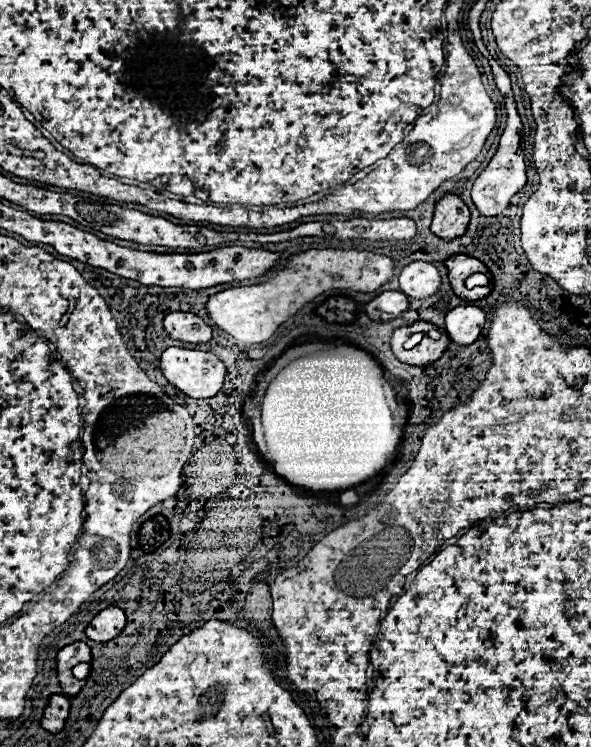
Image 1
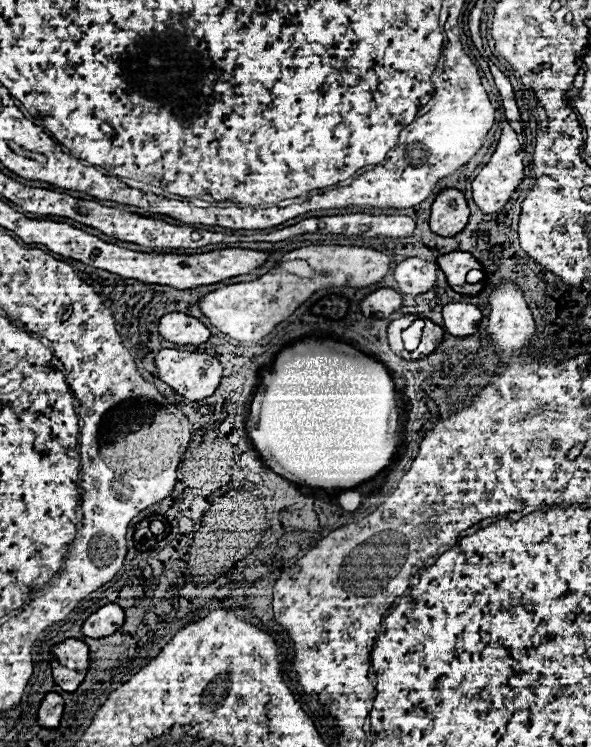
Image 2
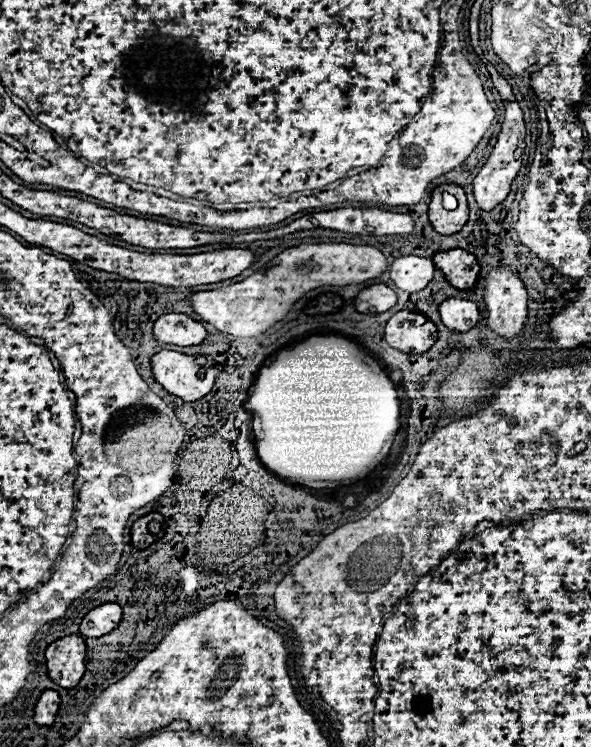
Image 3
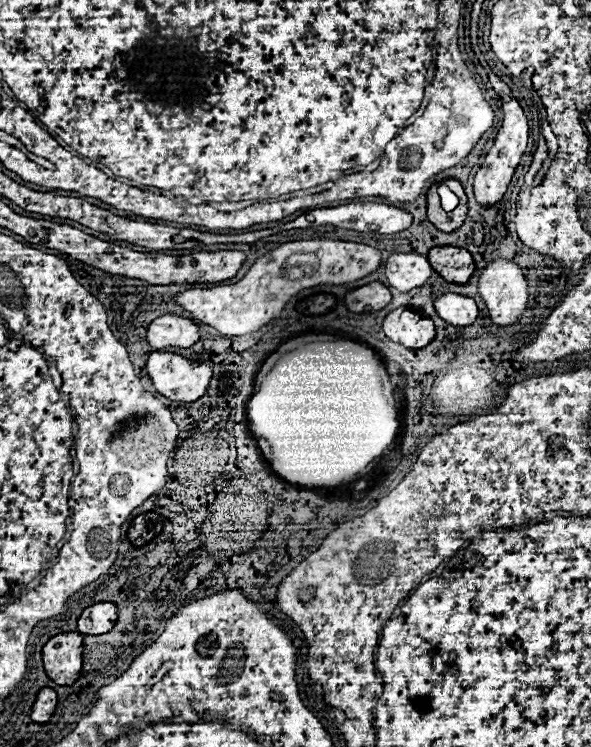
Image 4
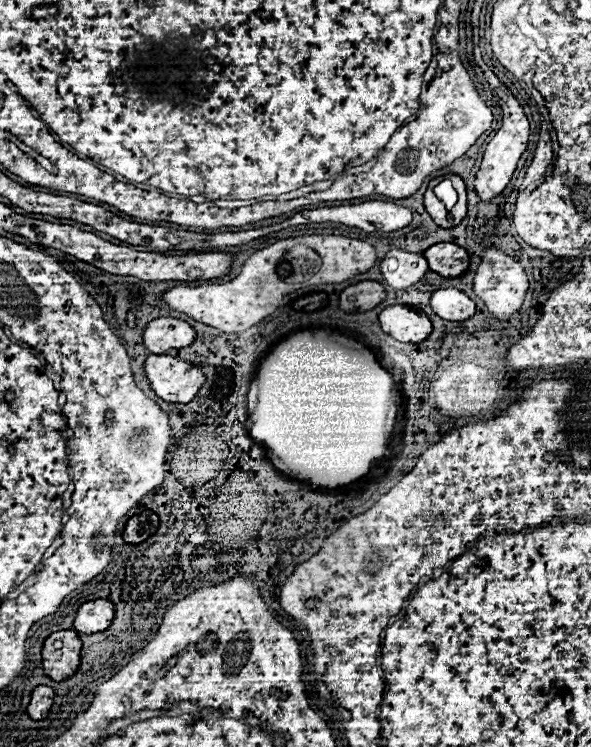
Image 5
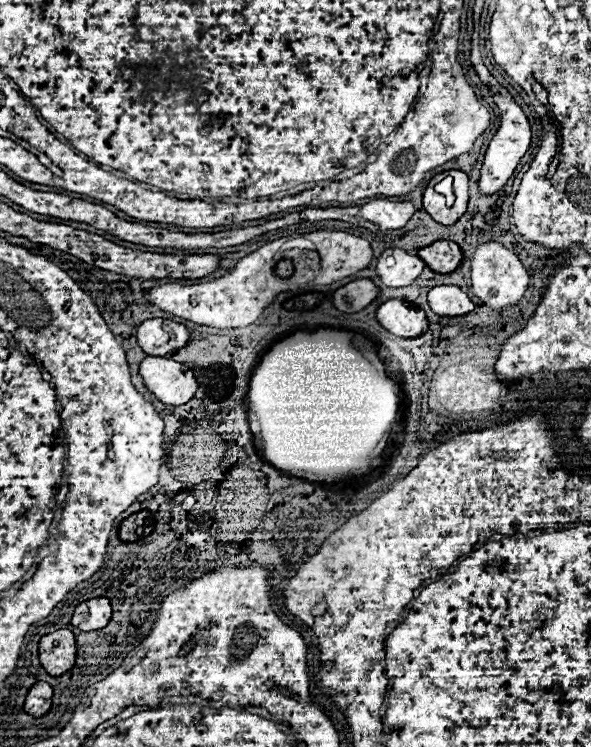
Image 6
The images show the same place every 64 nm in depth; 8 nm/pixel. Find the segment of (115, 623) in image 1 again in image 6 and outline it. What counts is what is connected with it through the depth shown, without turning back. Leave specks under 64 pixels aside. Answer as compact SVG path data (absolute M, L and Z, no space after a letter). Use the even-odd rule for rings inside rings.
M92 598L76 606L72 624L80 628L82 632L94 632L104 628L110 622L112 616L112 606L108 598Z

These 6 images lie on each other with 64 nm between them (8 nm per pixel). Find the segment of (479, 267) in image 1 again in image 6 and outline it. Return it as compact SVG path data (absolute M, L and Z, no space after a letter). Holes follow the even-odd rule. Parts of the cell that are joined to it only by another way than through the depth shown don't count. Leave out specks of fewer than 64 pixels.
M438 240L436 244L422 248L418 252L418 256L428 264L428 268L432 268L440 274L454 272L464 258L462 248L458 244L452 244L452 242L446 242L446 240Z

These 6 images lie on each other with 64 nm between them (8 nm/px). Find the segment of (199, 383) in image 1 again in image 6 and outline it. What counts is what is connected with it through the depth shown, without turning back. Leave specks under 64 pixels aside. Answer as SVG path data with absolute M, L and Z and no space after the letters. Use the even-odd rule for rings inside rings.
M146 356L140 364L140 376L146 388L168 406L182 406L196 394L198 380L194 372L166 356Z

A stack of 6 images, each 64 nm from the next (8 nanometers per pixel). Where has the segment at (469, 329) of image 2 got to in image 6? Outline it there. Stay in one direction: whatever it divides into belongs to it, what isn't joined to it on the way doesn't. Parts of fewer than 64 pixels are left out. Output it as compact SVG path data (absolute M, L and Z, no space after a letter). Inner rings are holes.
M438 286L428 292L428 302L438 316L466 316L474 310L474 304L466 292L458 286Z

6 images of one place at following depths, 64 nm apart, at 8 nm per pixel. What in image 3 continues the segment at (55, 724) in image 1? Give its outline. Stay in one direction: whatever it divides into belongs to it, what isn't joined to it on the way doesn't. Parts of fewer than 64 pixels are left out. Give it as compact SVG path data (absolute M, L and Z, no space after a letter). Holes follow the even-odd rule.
M46 690L38 704L36 704L36 710L34 710L34 722L40 724L40 726L48 726L54 722L56 714L58 714L58 708L60 708L60 696L58 692L54 690Z

